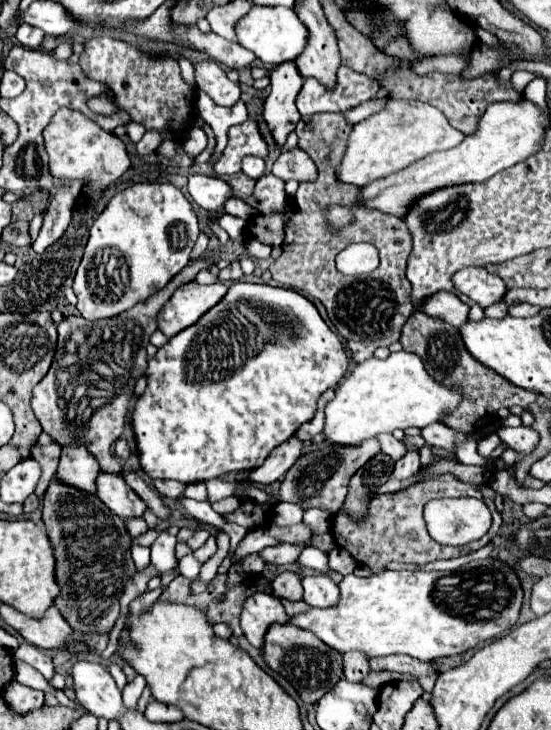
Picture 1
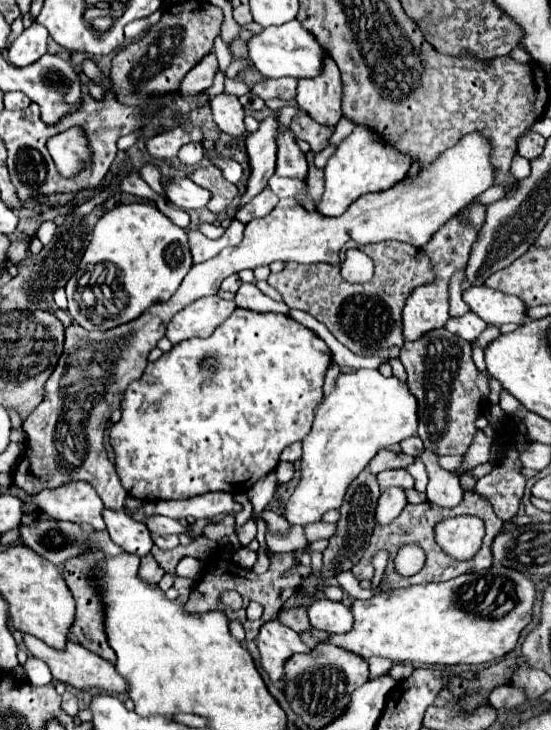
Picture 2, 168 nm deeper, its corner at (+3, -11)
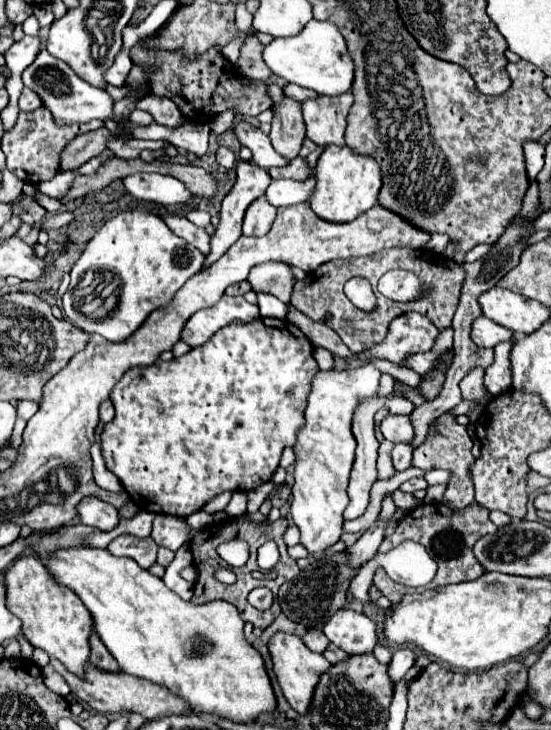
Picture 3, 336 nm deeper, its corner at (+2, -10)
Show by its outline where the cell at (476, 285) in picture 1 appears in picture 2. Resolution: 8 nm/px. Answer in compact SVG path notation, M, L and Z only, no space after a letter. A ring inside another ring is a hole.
M486 285L464 289L464 301L476 315L480 315L486 323L496 327L502 323L522 325L528 319L528 307L520 297L500 293Z

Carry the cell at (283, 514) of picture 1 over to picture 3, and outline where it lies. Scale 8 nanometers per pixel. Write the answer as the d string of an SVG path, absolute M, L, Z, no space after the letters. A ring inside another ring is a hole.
M373 366L319 372L311 382L311 394L305 408L305 424L295 444L295 484L291 490L291 518L301 530L301 544L309 554L319 554L341 536L343 510L349 504L347 486L355 462L357 440L351 424L359 400L375 398L381 372Z

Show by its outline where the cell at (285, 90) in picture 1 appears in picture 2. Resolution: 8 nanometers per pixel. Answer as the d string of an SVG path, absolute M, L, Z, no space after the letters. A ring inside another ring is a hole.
M276 113L260 123L256 133L246 137L246 153L250 163L250 175L246 181L246 193L242 195L238 207L244 207L252 197L256 197L262 189L268 187L268 179L276 169L276 135L280 125L276 121Z

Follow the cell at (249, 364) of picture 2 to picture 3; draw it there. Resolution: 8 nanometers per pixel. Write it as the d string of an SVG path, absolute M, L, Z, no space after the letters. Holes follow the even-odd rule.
M279 318L231 322L205 344L171 362L157 360L147 368L131 368L123 374L111 394L115 418L101 432L105 464L121 480L133 504L155 514L185 518L225 490L249 492L269 482L283 448L295 446L297 432L305 422L311 380L317 372L313 344L295 324Z

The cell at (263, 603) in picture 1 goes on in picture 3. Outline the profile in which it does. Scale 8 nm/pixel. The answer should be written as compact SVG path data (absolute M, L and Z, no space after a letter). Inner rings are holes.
M277 632L271 640L269 640L269 654L273 660L273 672L277 676L277 682L283 690L283 696L287 698L287 702L301 714L307 714L309 710L309 702L311 702L311 694L313 694L313 686L317 684L317 676L321 676L327 668L329 662L323 658L323 654L311 652L303 640L295 634L287 634L287 632Z

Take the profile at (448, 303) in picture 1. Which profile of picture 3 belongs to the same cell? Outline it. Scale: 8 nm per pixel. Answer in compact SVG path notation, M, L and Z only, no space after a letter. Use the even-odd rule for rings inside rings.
M479 316L479 318L473 320L471 340L481 348L493 348L495 344L499 344L503 340L511 340L511 338L513 338L511 330L495 324L487 316Z

